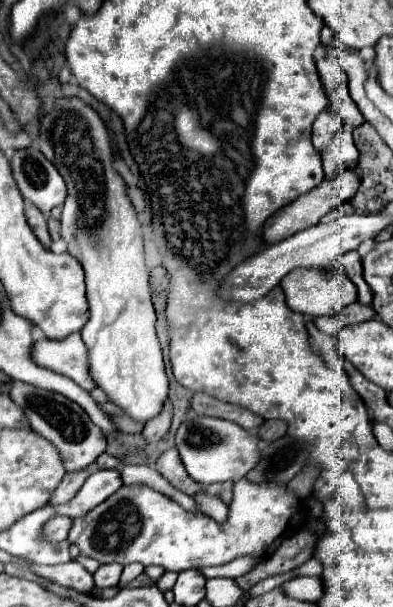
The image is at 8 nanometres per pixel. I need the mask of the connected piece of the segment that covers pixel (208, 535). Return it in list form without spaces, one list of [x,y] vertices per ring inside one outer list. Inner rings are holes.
[[[240,479],[234,485],[238,485],[238,493],[232,497],[224,523],[202,513],[186,511],[176,501],[144,483],[124,485],[88,515],[74,519],[68,539],[80,547],[80,553],[100,563],[160,565],[176,573],[224,565],[244,555],[262,557],[270,547],[280,543],[290,517],[298,509],[298,499],[288,493],[284,485],[276,483],[258,485]]]

